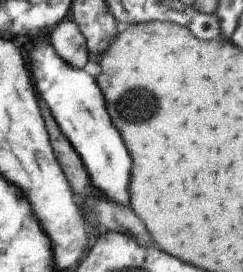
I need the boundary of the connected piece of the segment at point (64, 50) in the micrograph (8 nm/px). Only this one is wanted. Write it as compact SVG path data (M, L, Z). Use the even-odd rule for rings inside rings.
M67 17L60 21L49 34L54 52L64 62L79 69L86 65L88 62L88 50L84 37L70 18Z

